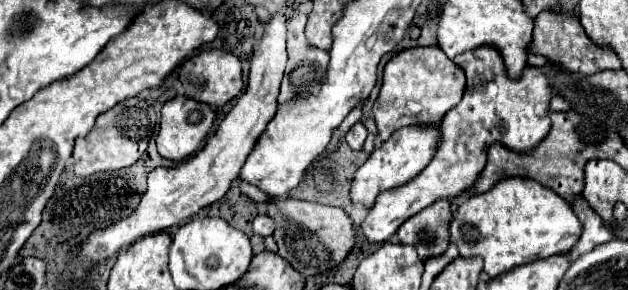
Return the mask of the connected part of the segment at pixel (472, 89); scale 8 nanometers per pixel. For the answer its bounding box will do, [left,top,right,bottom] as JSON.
[360,45,552,243]

